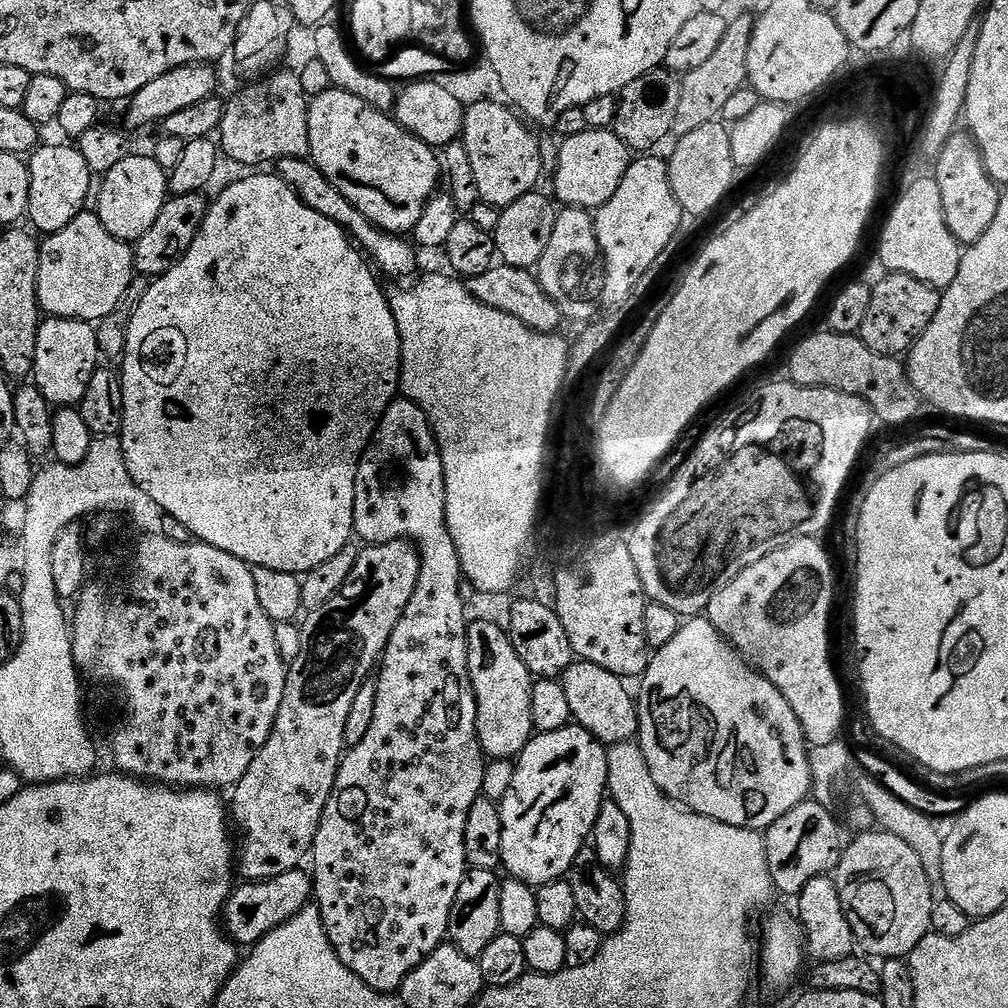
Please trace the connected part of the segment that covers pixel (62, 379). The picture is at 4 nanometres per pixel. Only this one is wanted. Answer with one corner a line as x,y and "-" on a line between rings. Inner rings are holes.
45,319
38,330
38,346
34,350
32,376
36,389
57,409
79,405
101,360
96,328
89,321

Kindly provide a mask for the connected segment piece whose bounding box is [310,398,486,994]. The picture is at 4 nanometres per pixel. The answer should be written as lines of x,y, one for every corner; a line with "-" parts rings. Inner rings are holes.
397,398
393,400
392,405
387,408
382,414
382,418
376,427
376,433
372,435
372,441
369,442
368,448
364,451
364,456
360,460
358,466
358,474
356,475
356,493
354,494
354,532
357,537
364,539
365,545
370,544
385,544
386,542
394,542
395,540
411,540
416,546
416,551
420,554
420,573
418,574
418,586
414,590
414,598
410,598
410,602
406,606
406,610
402,614
402,618
398,618
398,626
394,626
394,634
390,634
390,642
384,647
384,655
378,665
378,675
375,677
376,682
376,701
374,702
374,722
370,722
370,731
367,732
366,738
362,738
362,742
358,742
358,746
348,748
345,751
341,762
340,769
336,775
336,785
330,794
330,798
326,802
326,806
322,810
322,818
320,825
316,831
316,837
312,843
310,853
310,864
316,867
314,871
314,904
320,909
320,917
324,923
326,934
330,938
330,946
334,946
334,950
338,954
338,958
350,970
354,970
354,974
358,974
358,978
362,978
362,982
366,982
366,986
370,986
379,992
395,993
402,986
402,982
409,976
413,970
421,964
426,958
430,958
430,954
434,954
434,950
438,950
438,946
445,943
448,937
448,923
450,922
451,907
454,906
455,898
457,897
458,888
462,884
465,873
468,872
468,859
466,858
466,818
470,818
470,806
474,806
474,802
482,794
482,778
486,767
486,757
480,749
480,739
476,737
476,695
472,689
472,679
468,673
468,626
470,623
469,617
464,617
464,596
460,593
460,584
462,585
462,573
460,571
460,559
458,558
458,550
454,546
454,538
450,538
450,530
446,522
446,482
444,481
444,471
442,470
442,458
440,451
436,445
436,439
432,433
430,422
426,418
426,414
413,402
413,400
405,400

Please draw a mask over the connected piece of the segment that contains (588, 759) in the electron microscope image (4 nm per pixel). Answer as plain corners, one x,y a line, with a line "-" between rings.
573,722
566,725
562,730
550,730
549,732
533,735
525,748
520,751
519,756
515,757
514,763
516,765
514,782
510,782
510,790
506,790
506,794
498,802
500,805
500,817
502,818
502,854
500,855
500,863
503,871
508,871
507,875
511,879
520,880
528,884
532,889
538,889
555,880
565,879
568,873
572,871
574,858
578,858
580,851
591,841
592,831
608,792
608,753
605,745
601,744
599,740
595,740
579,724

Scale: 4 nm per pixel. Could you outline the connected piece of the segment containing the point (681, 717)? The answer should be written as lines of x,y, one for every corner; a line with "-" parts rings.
688,618
681,623
678,634
666,642
666,646
655,649
651,653
648,661
648,669
644,675
639,677
640,696
638,692
638,703
636,712
640,716
640,730
638,733
638,743
640,753
646,758
646,766
658,782
658,786
665,794
684,808
689,808
692,812
702,814
706,818
714,818
718,822
726,822
726,826
738,826
739,828
754,828
765,830
772,823
777,822
784,814
789,814
800,803
809,799
812,791
812,778
808,755
810,745
804,739
804,731
794,714
790,710
790,702
782,698
782,694
768,681
761,672
757,672
727,640
717,628
706,618

